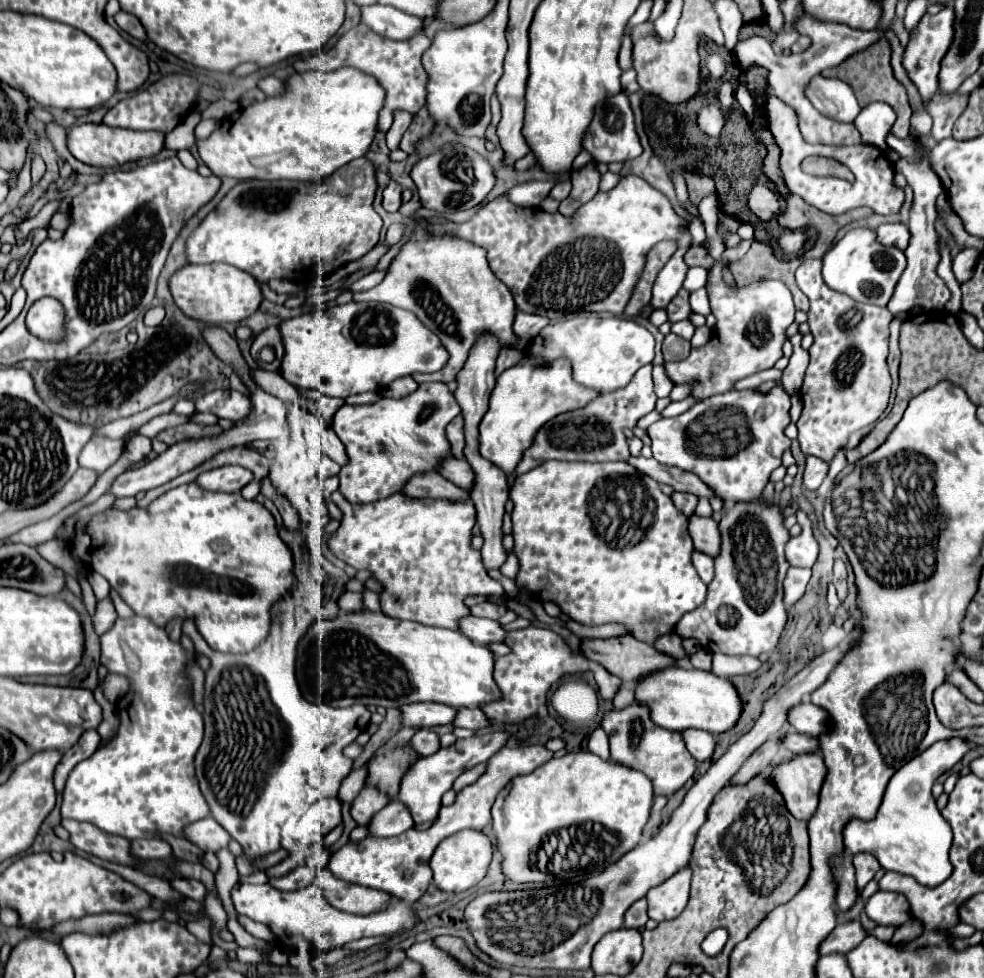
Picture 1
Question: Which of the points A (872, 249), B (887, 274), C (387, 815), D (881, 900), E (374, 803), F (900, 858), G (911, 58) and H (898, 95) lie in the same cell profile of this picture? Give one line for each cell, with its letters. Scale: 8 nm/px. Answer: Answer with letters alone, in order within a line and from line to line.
A B
C
D
E
F
G
H

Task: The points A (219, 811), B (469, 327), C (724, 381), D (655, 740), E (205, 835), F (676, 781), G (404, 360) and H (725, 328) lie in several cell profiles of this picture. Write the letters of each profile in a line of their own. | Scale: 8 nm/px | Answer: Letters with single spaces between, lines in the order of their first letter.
A
B
C H
D F
E
G

